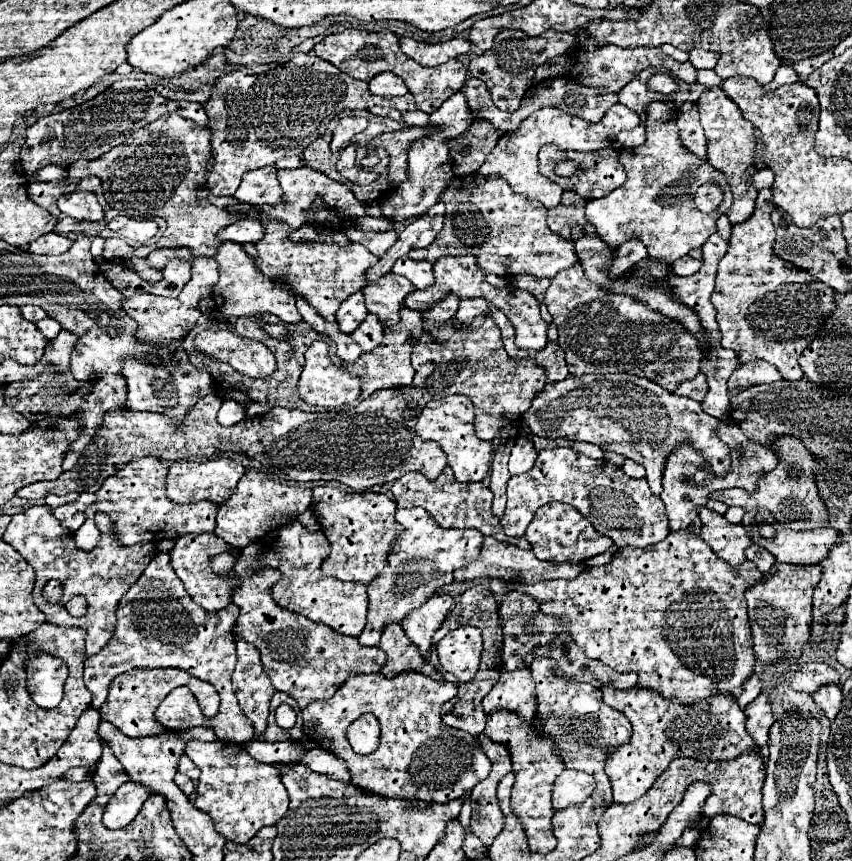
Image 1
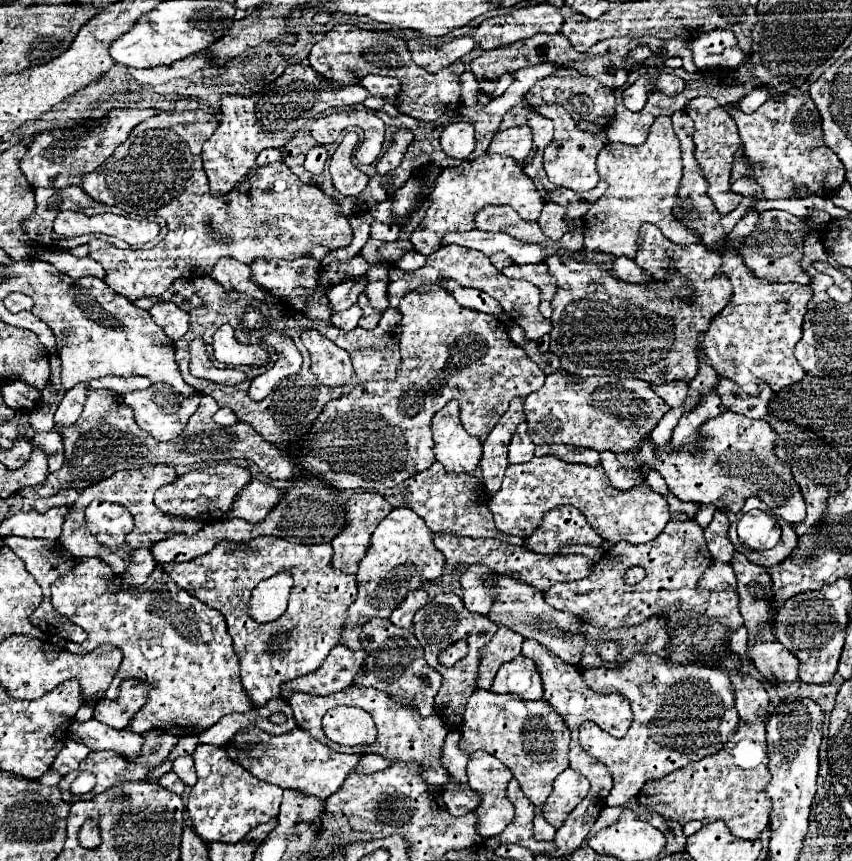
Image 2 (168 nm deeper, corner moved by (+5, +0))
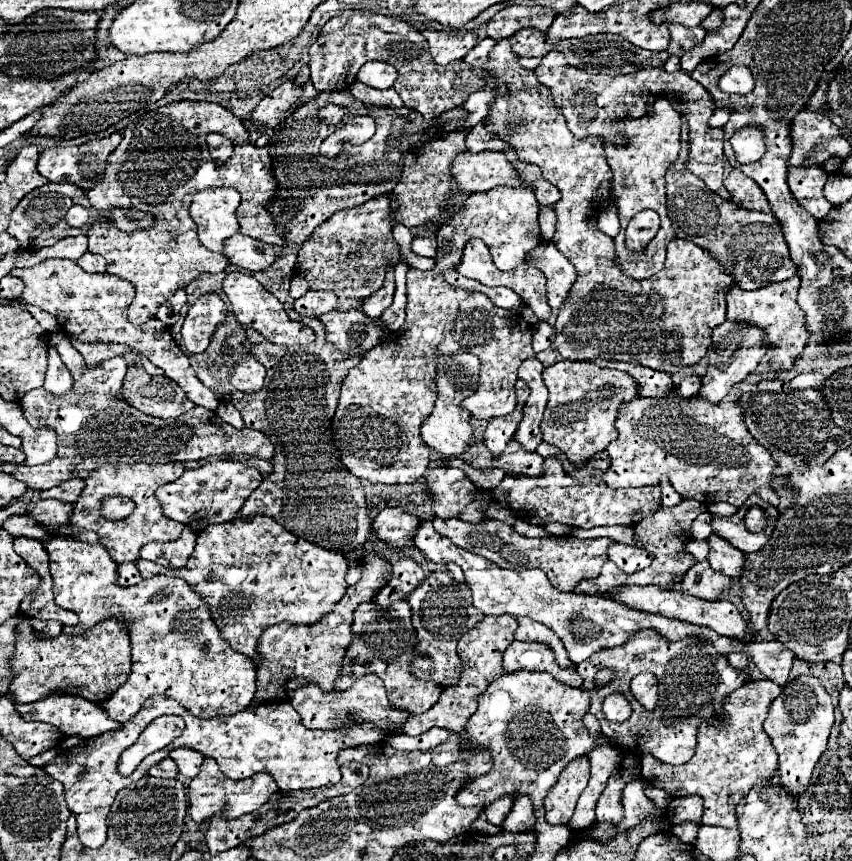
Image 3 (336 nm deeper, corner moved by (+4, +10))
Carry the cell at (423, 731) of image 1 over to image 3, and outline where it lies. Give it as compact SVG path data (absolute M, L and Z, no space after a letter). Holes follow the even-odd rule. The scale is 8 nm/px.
M365 674L345 692L321 692L321 688L317 688L317 686L299 688L291 698L291 706L299 712L301 722L307 728L319 728L319 730L343 728L343 726L361 724L361 722L373 722L385 734L393 734L395 728L401 726L409 716L409 712L405 712L405 710L391 708L389 700L385 696L383 680L375 674Z

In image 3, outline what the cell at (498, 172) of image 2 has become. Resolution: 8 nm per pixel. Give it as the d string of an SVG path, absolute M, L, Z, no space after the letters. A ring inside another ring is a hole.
M463 152L455 158L451 172L463 194L483 192L495 186L525 186L517 180L517 174L503 152Z

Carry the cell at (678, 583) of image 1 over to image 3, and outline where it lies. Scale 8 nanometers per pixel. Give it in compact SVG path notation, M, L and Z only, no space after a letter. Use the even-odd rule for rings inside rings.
M683 500L681 504L671 506L671 508L661 506L661 510L653 512L653 516L647 516L641 522L635 524L635 536L645 544L645 550L649 550L655 556L653 562L651 562L651 566L645 568L645 570L641 570L641 572L627 574L627 572L619 570L615 566L615 562L609 560L609 562L603 564L599 578L581 582L575 588L575 592L581 592L581 594L597 594L599 590L601 592L607 592L609 588L617 588L617 586L647 586L647 584L655 584L659 588L671 588L671 584L677 582L677 578L683 578L685 572L693 566L693 556L687 554L687 552L683 552L683 546L689 540L689 528L691 528L693 520L701 512L705 512L705 510L707 510L705 504L701 504L697 500Z

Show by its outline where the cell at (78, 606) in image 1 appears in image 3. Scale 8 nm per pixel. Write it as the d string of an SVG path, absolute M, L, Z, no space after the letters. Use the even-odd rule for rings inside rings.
M51 538L45 550L49 554L55 602L79 616L79 626L63 628L65 634L79 634L109 616L123 618L129 628L133 646L131 674L127 682L101 704L115 722L123 724L133 718L141 704L153 694L173 696L197 718L233 716L249 706L257 688L253 662L221 640L221 632L217 632L209 608L205 608L205 600L181 578L159 574L133 588L121 588L115 584L117 563L101 544Z

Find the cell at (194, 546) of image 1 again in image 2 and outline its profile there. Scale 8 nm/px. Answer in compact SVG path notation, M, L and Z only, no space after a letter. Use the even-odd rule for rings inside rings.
M258 536L246 544L236 544L236 542L218 542L210 552L192 558L190 562L182 562L182 564L172 564L172 566L164 566L164 572L168 572L168 576L188 594L192 594L194 598L198 598L200 602L204 602L206 606L220 610L226 618L228 624L228 634L234 640L234 652L240 660L240 678L242 678L242 688L248 696L248 700L252 702L252 710L262 708L270 698L276 698L280 694L280 686L286 680L294 680L302 674L312 674L314 670L318 670L318 666L326 660L328 652L340 644L340 638L344 634L344 624L346 624L346 610L348 606L356 600L356 578L350 574L342 574L340 570L332 570L332 566L328 566L332 558L332 546L330 544L294 544L288 542L284 538L274 538L274 536ZM280 570L288 570L294 576L294 586L290 590L290 598L288 598L288 608L282 614L282 618L268 622L268 624L258 624L256 620L250 618L248 610L250 610L250 598L252 598L252 590L256 588L258 582L278 574ZM276 632L292 632L288 644L284 644L284 652L282 654L274 654L270 652L270 638Z

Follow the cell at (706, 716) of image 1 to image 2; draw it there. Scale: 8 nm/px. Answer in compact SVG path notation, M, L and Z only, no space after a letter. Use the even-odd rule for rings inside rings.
M636 654L630 662L616 670L606 670L606 668L596 668L596 670L586 670L582 672L584 682L598 694L622 694L632 706L634 720L626 736L622 738L612 738L608 732L600 730L592 722L584 722L578 730L580 746L594 756L600 764L608 768L612 774L614 786L612 792L606 800L608 806L622 806L628 800L636 798L640 790L644 788L646 782L664 778L672 770L678 770L690 762L698 762L710 754L716 754L718 750L724 748L728 740L734 738L736 726L740 722L736 708L734 708L734 694L732 694L732 682L726 672L720 668L708 668L704 664L694 664L694 666L668 666L660 654Z

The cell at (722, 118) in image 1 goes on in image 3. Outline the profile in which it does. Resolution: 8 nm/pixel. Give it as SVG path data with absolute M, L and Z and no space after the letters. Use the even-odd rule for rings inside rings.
M549 52L547 56L543 56L541 64L535 68L535 76L537 80L547 86L551 90L551 96L555 102L563 102L557 106L563 106L563 116L569 122L569 130L573 136L577 136L579 140L585 138L599 138L603 144L615 144L615 146L623 146L627 142L627 134L623 128L625 120L635 120L641 118L647 110L647 98L645 96L661 96L667 98L673 108L687 118L687 128L689 128L689 160L687 160L687 170L693 172L695 176L699 176L709 190L713 190L715 194L719 194L721 198L729 198L729 192L723 186L723 128L709 128L707 120L713 116L715 104L709 96L709 92L695 82L687 72L679 70L679 72L665 72L663 68L649 68L649 70L639 70L633 74L625 74L625 76L607 76L607 74L587 74L585 70L579 70L571 64L567 64L565 56L561 52Z

